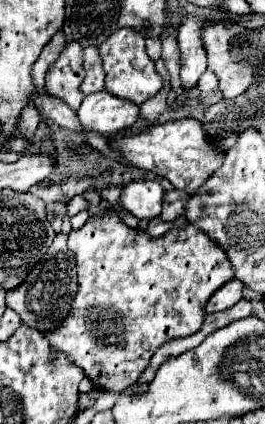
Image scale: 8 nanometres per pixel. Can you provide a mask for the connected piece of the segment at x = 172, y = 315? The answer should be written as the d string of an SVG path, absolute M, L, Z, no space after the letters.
M115 213L109 217L91 215L81 229L69 233L67 247L75 253L79 289L69 319L65 319L57 331L43 335L47 337L51 351L65 353L73 365L85 371L93 385L113 393L121 393L137 383L139 375L147 369L149 359L163 343L197 333L205 319L207 299L235 277L229 259L225 259L225 251L193 225L177 227L151 239L145 231L127 227Z

